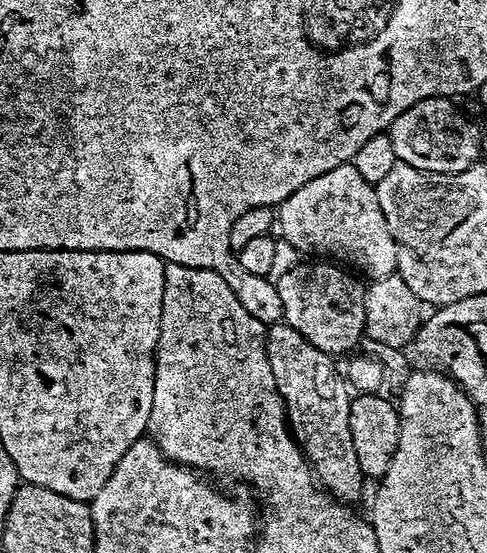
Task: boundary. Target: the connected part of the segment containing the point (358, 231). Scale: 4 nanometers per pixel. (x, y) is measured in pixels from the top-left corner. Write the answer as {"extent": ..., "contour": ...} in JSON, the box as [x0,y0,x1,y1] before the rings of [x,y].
{"extent":[274,166,396,286],"contour":[[[351,166],[332,168],[277,200],[274,232],[278,240],[280,235],[279,243],[284,243],[292,252],[313,252],[316,256],[333,256],[341,260],[368,286],[389,279],[396,270],[394,242],[376,192],[362,182]]]}

